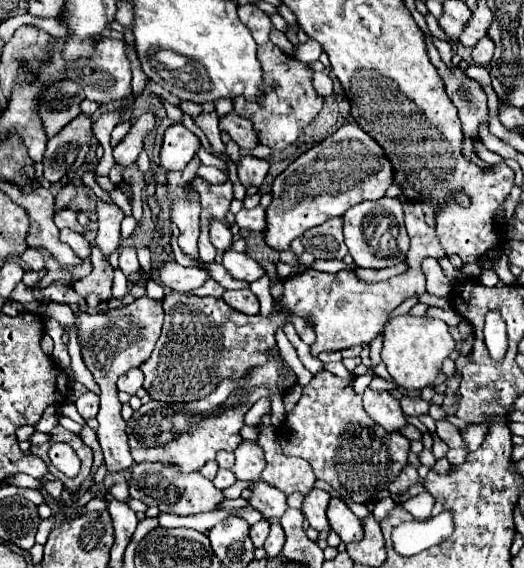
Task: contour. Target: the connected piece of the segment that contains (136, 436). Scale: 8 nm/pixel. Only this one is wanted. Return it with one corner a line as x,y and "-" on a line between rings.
273,352
273,358
267,366
253,370
249,378
239,382
221,382
207,398
187,402
187,404
167,404
149,400
127,420
127,436
131,446
133,460
139,462
163,462
163,466
173,466
179,472
197,472
205,462
215,460
219,450
233,452
241,444
239,430
243,428
245,412
261,398
275,390
281,372
277,358
279,352

